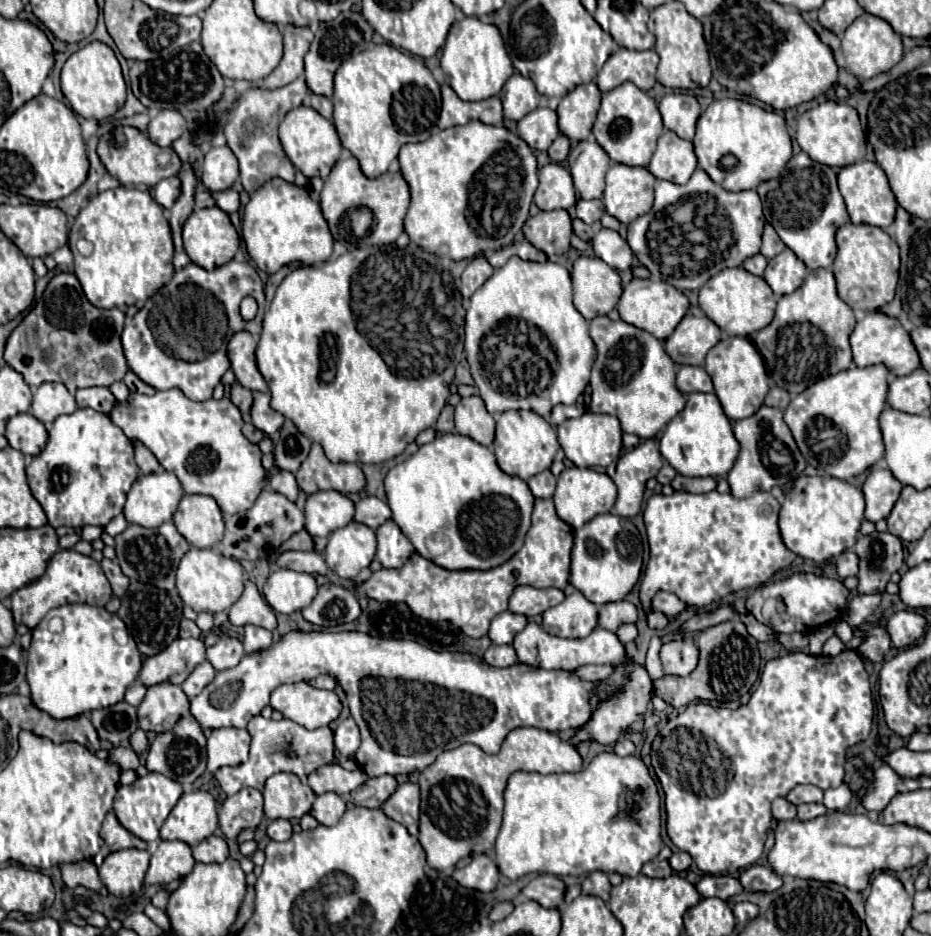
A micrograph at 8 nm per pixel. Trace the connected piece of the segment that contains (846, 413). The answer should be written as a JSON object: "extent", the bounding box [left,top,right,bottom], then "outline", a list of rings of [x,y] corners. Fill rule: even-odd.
{"extent":[785,364,889,480],"outline":[[[883,364],[867,366],[867,368],[849,368],[843,372],[837,372],[833,376],[827,376],[801,394],[797,394],[791,404],[785,410],[785,424],[793,432],[793,438],[801,450],[801,454],[807,458],[809,464],[821,466],[827,474],[847,480],[853,476],[859,476],[867,468],[871,468],[877,460],[883,458],[885,448],[883,448],[883,436],[879,430],[879,414],[885,408],[887,402],[887,376],[889,370]],[[815,416],[823,416],[831,420],[839,432],[845,436],[845,446],[841,450],[829,450],[827,452],[827,462],[823,462],[821,454],[811,456],[811,444],[807,440],[809,436],[809,424]]]}

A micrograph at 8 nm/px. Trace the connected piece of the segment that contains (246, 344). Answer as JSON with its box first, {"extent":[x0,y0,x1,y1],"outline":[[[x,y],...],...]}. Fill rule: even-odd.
{"extent":[229,332,267,392],"outline":[[[237,332],[229,342],[229,360],[231,368],[237,376],[237,382],[249,390],[267,392],[267,382],[261,376],[257,362],[255,362],[255,348],[257,342],[249,332]]]}

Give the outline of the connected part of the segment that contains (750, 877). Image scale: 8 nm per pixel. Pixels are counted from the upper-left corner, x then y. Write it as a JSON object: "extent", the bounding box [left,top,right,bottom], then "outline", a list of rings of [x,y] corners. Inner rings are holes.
{"extent":[739,864,783,892],"outline":[[[759,864],[743,868],[739,880],[745,886],[745,892],[773,892],[783,884],[781,876],[777,876],[773,868],[759,866]]]}

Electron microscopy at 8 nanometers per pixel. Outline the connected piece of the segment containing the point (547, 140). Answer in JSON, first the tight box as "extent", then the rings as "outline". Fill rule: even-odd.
{"extent":[517,108,559,150],"outline":[[[535,108],[523,120],[519,120],[517,130],[533,150],[547,150],[559,136],[557,112],[551,108]]]}

